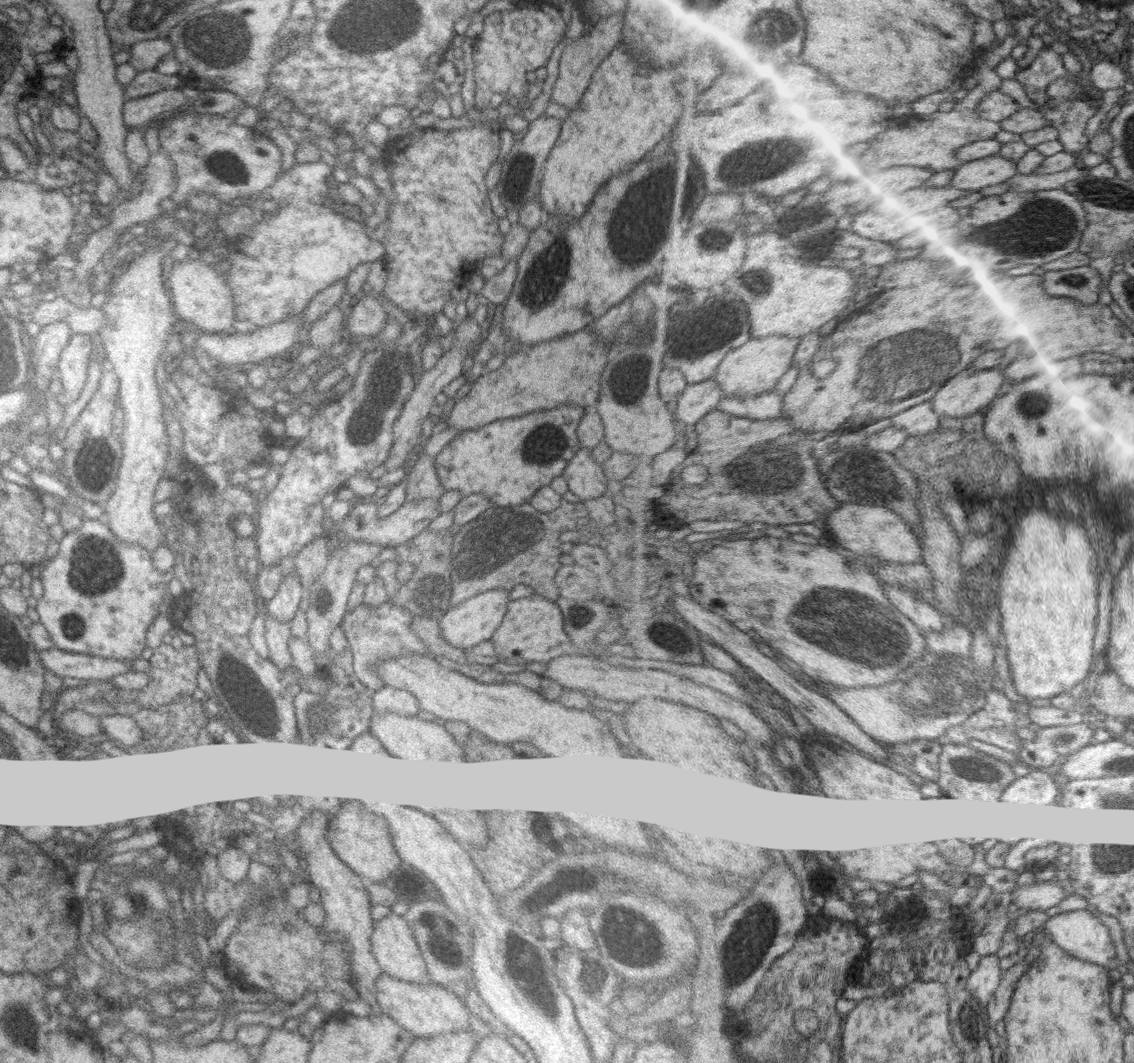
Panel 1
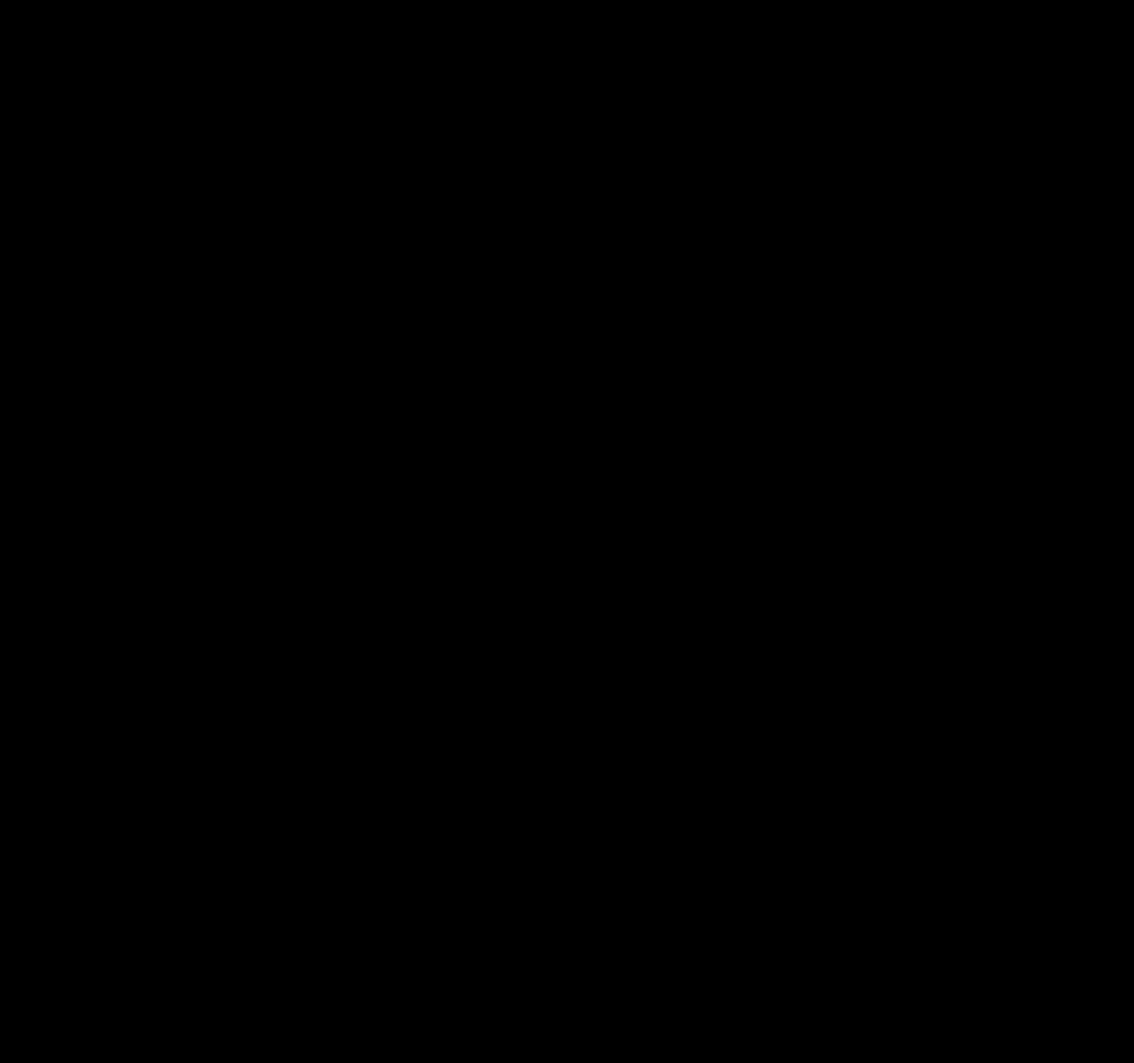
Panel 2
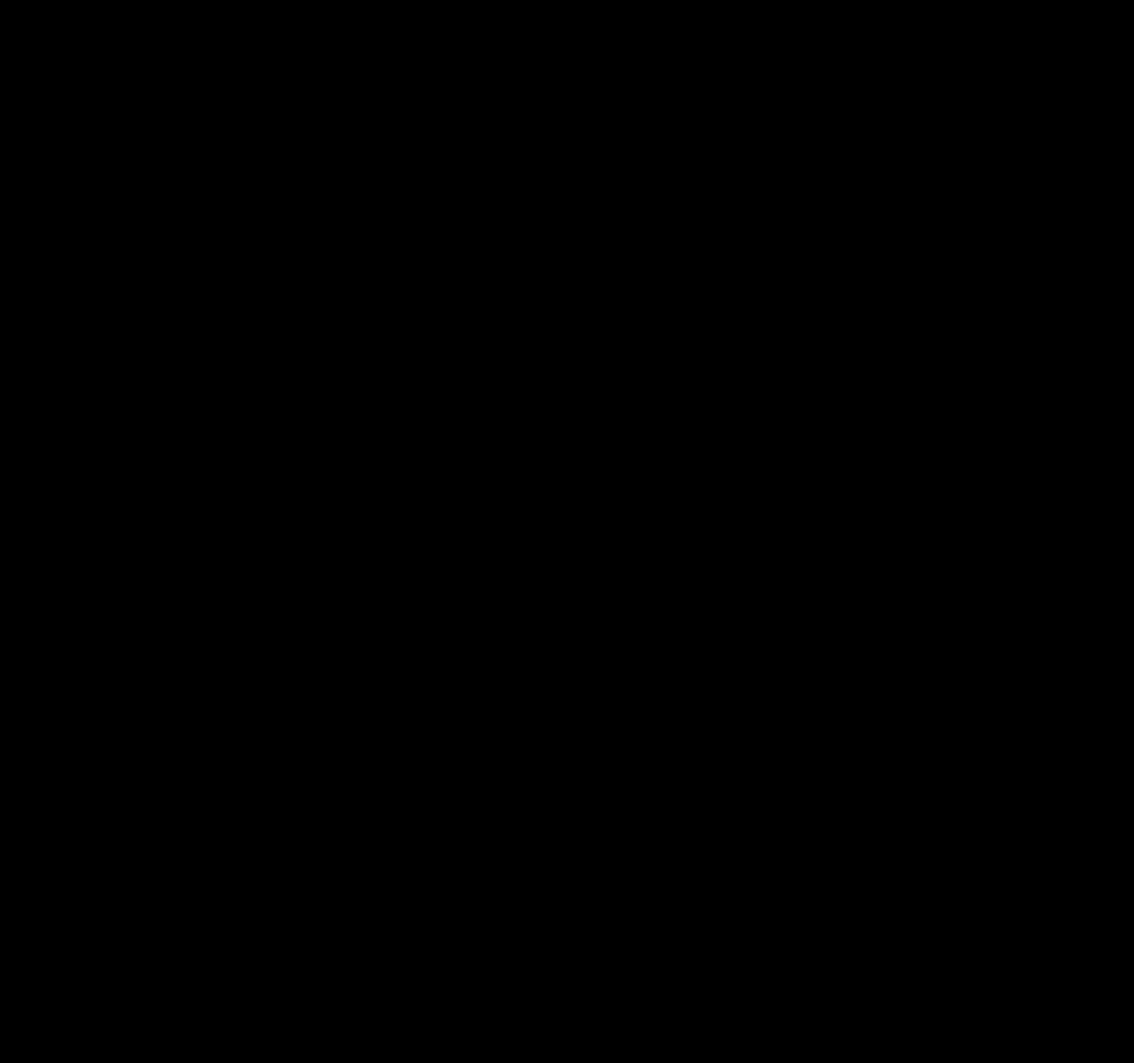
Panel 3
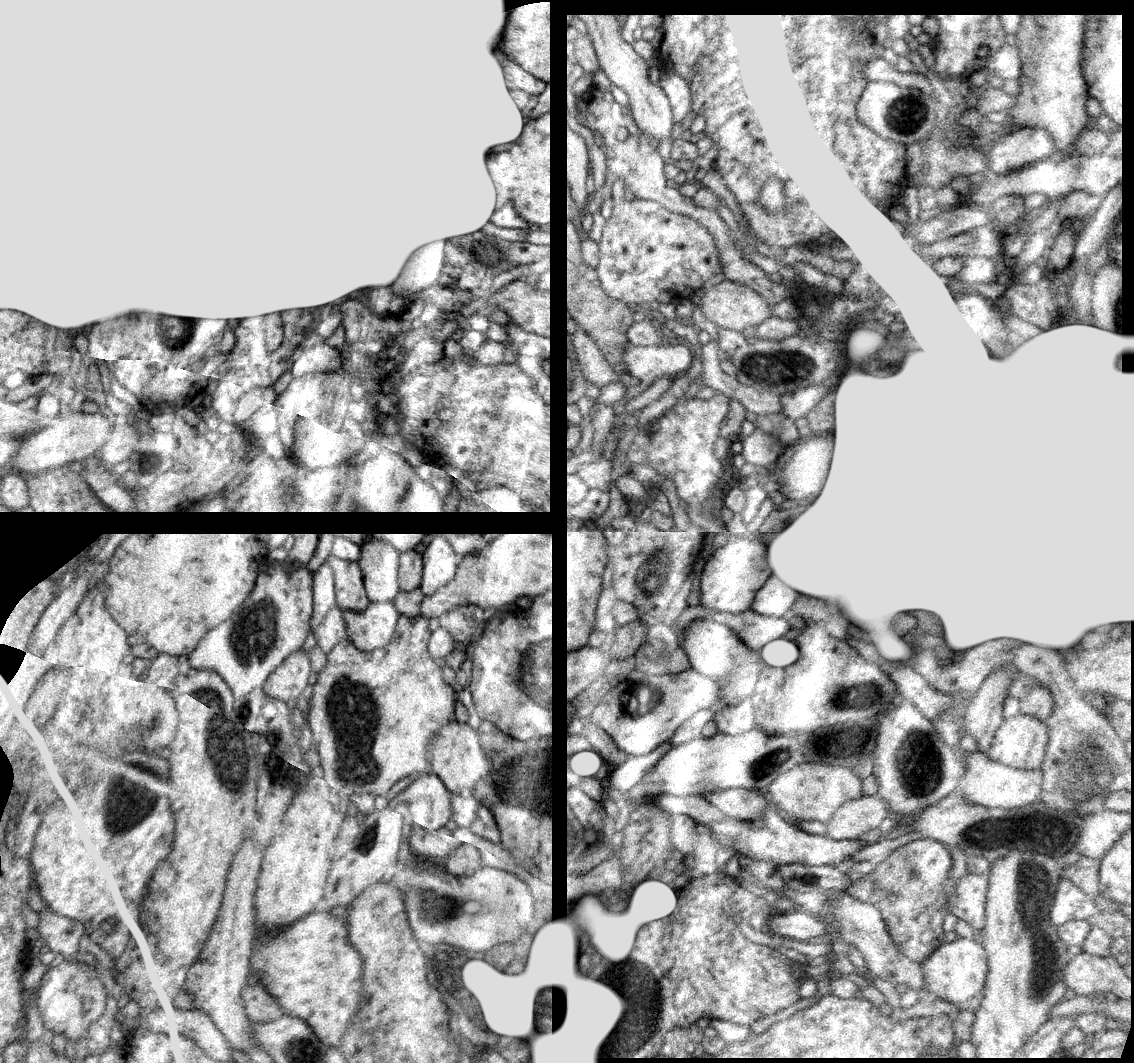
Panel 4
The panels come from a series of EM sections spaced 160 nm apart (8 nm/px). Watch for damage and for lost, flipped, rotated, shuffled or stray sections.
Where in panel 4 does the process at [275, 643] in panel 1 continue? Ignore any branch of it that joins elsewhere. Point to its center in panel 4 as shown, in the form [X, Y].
[690, 838]

